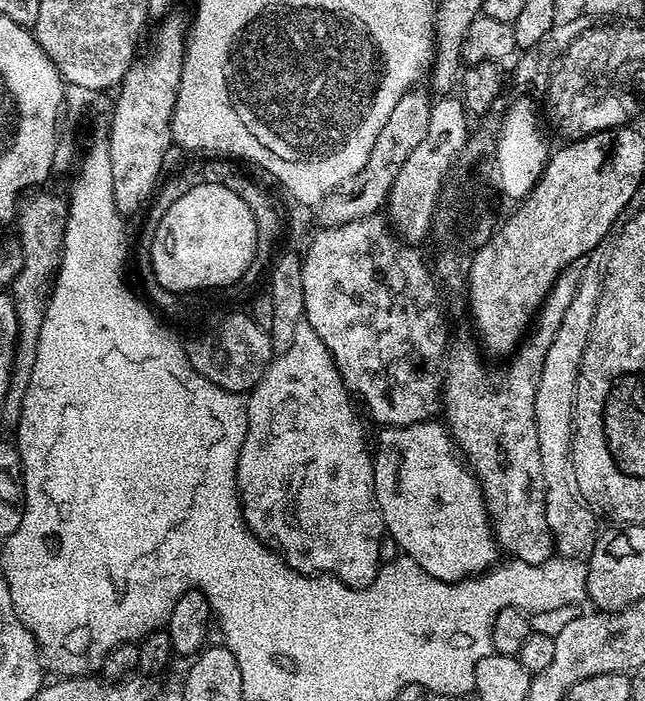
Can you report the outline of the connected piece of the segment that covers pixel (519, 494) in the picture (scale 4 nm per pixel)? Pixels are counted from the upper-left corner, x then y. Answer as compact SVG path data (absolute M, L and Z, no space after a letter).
M575 260L560 273L540 305L534 327L515 353L516 368L508 364L505 368L487 370L484 379L475 382L466 392L456 394L461 397L452 400L451 427L454 432L456 427L455 435L460 435L472 447L471 463L488 502L496 543L509 552L509 557L521 560L523 564L543 565L554 554L552 530L544 505L546 465L540 453L535 402L538 382L542 378L540 367L546 363L546 353L562 326L566 309L574 302L574 294L585 271L585 261Z

